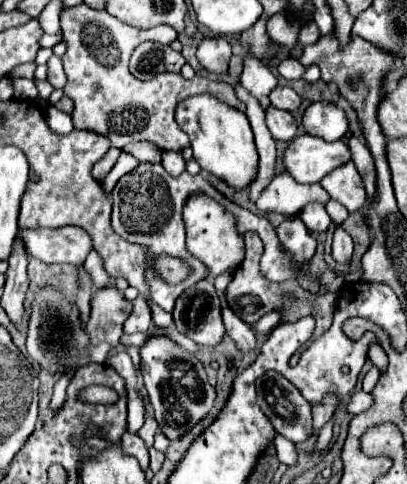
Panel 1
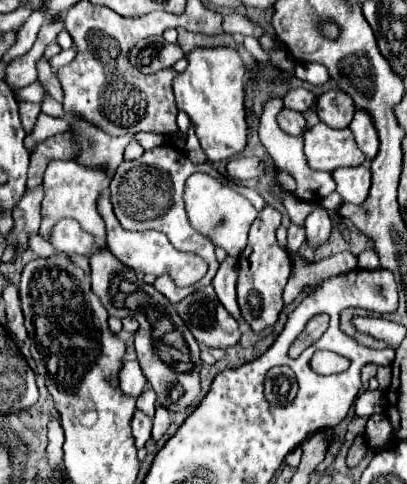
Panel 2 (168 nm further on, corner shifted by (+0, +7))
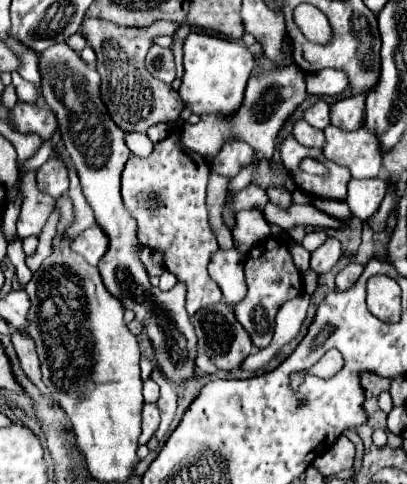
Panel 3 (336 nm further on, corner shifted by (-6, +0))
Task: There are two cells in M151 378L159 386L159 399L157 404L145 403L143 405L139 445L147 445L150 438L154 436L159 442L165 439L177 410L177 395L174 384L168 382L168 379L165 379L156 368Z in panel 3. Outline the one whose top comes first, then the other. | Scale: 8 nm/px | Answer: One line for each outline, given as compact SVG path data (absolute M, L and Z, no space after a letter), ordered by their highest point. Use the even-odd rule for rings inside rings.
M156 368L153 371L151 378L157 383L157 386L159 386L159 399L157 406L161 415L161 420L155 436L160 442L162 439L165 439L170 423L172 423L175 417L174 414L177 410L177 395L175 393L174 384L168 382L168 379L165 379Z
M145 403L142 409L141 433L138 438L139 445L147 445L150 438L154 437L161 420L157 404Z

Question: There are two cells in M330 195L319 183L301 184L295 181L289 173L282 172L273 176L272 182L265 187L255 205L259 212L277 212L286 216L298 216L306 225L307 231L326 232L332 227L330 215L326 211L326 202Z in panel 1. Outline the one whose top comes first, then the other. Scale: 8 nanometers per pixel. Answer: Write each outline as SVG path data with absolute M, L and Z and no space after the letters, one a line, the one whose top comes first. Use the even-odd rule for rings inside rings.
M282 172L273 176L272 182L265 187L255 205L259 212L277 212L286 216L297 216L307 203L326 204L330 195L319 183L301 184L289 173Z
M320 202L307 203L297 216L302 219L307 231L326 232L333 225L326 211L326 204Z

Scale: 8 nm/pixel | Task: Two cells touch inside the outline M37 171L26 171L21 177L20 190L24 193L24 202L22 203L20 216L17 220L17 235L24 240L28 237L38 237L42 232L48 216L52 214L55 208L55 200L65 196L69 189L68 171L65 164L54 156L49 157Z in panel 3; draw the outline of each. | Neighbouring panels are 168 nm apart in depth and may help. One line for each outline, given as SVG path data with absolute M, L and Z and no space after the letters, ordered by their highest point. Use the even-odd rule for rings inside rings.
M54 156L49 158L37 170L36 186L38 191L50 195L54 200L59 200L69 189L68 171L59 159L55 159Z
M30 170L21 177L20 190L24 193L24 202L17 220L17 235L22 240L38 237L55 208L54 198L37 190L36 175L37 171Z

